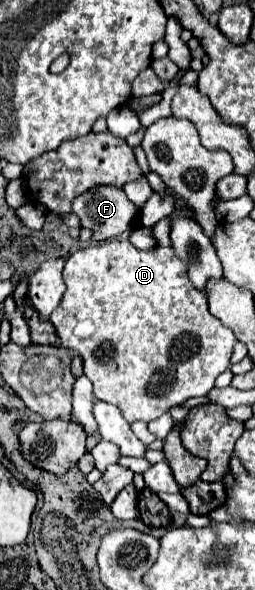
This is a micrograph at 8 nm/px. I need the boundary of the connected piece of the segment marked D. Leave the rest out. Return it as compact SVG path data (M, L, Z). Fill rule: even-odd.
M103 241L103 243L97 243L97 245L89 245L85 249L79 249L75 251L67 261L65 261L65 269L63 269L63 279L65 279L65 285L67 285L67 291L59 303L59 307L51 313L51 323L55 325L57 329L57 337L61 339L61 345L63 347L69 347L73 351L77 351L81 357L83 357L83 367L85 367L85 375L91 379L93 383L93 395L105 403L113 403L115 407L121 409L123 417L129 421L129 423L135 423L135 421L153 421L157 419L159 415L163 415L165 411L169 411L171 407L191 399L191 397L201 397L201 395L207 395L211 389L213 389L213 383L217 379L219 373L223 373L227 367L229 367L229 361L231 361L231 353L233 353L233 347L237 343L237 337L235 333L221 325L221 321L217 321L217 317L213 317L209 313L209 305L205 301L205 293L197 291L189 277L187 277L187 267L183 261L179 261L173 253L171 247L153 247L153 249L147 249L147 251L141 251L137 247L133 247L131 241Z

